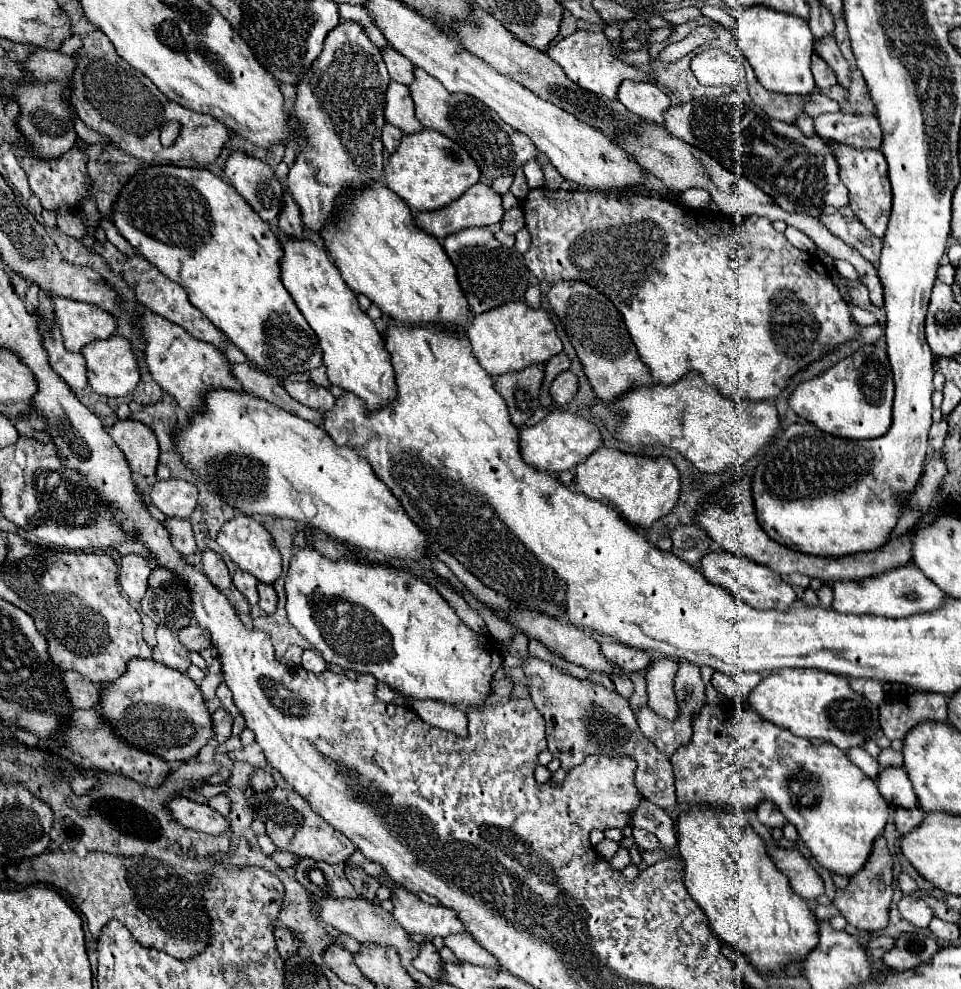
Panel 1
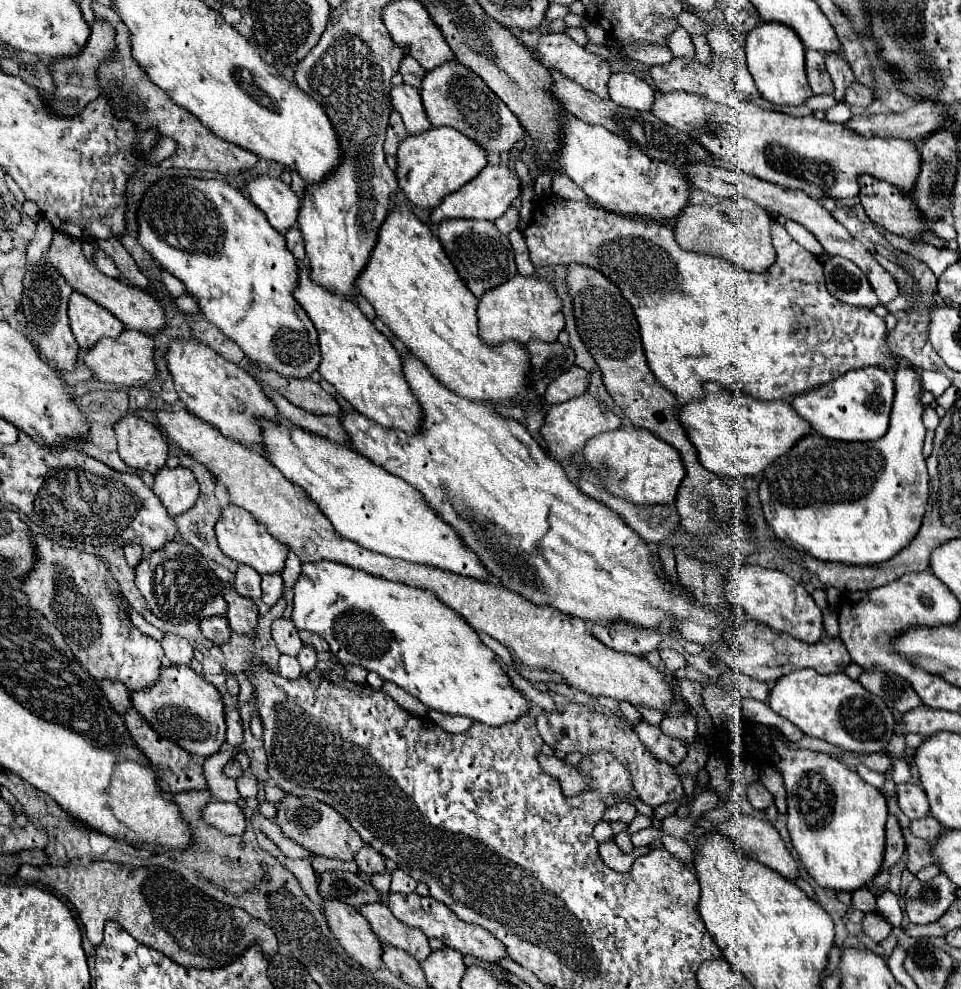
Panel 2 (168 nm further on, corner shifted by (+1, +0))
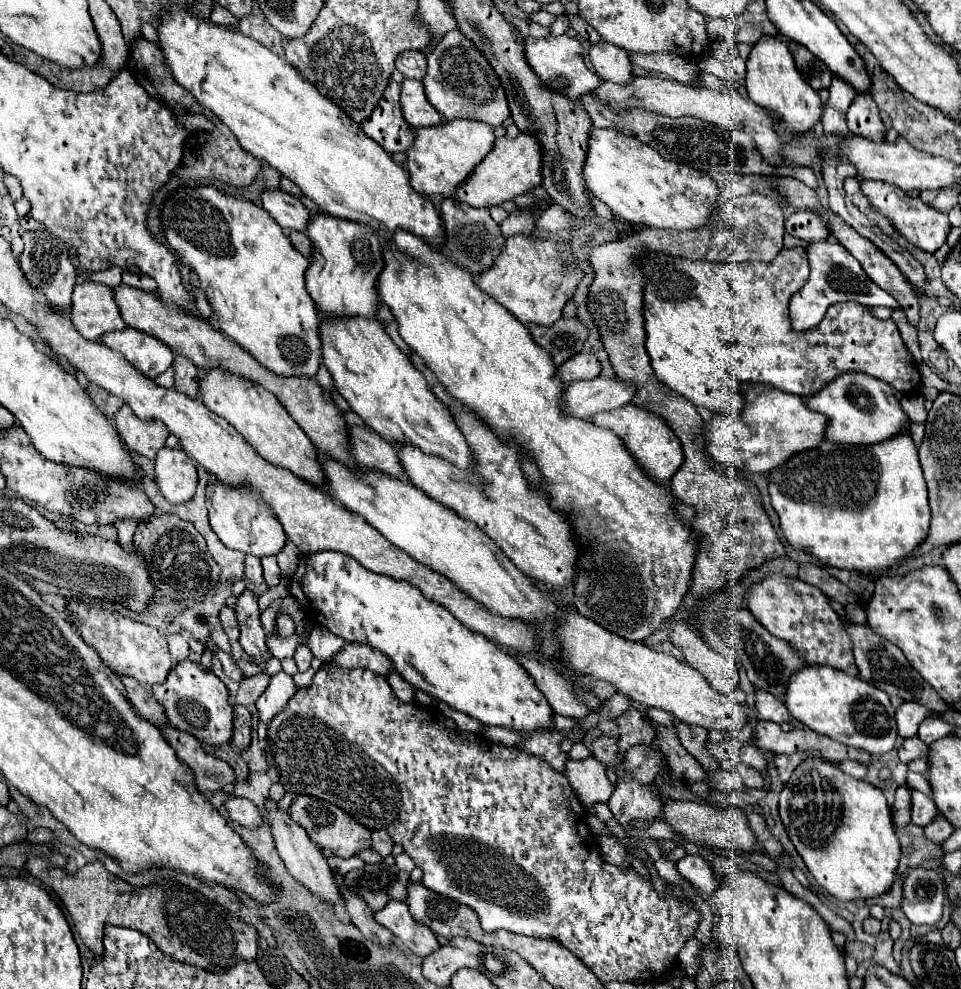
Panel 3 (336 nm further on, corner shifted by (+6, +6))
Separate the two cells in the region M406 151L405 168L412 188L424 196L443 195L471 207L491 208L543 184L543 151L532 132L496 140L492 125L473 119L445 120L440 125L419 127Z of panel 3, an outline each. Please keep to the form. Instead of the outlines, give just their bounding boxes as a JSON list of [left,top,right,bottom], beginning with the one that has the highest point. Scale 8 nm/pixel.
[[404,118,497,198],[453,132,543,207]]

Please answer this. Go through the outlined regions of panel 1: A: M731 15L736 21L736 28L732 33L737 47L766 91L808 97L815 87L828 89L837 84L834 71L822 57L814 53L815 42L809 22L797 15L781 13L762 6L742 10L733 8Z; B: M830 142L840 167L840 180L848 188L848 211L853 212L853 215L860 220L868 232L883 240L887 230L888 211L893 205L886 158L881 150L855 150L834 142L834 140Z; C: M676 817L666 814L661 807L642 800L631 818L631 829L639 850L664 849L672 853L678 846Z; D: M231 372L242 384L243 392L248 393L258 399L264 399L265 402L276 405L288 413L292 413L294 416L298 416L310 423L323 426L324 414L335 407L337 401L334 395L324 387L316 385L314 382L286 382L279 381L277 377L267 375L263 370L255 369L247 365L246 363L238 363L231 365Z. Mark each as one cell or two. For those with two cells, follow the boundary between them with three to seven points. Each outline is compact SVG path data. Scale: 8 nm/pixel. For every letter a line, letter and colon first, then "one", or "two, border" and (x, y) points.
A: two, border (814, 53), (810, 57), (810, 69), (816, 86)
B: one
C: two, border (631, 826), (639, 826), (652, 833), (661, 847)
D: two, border (282, 381), (283, 388), (293, 398), (320, 410), (323, 414)

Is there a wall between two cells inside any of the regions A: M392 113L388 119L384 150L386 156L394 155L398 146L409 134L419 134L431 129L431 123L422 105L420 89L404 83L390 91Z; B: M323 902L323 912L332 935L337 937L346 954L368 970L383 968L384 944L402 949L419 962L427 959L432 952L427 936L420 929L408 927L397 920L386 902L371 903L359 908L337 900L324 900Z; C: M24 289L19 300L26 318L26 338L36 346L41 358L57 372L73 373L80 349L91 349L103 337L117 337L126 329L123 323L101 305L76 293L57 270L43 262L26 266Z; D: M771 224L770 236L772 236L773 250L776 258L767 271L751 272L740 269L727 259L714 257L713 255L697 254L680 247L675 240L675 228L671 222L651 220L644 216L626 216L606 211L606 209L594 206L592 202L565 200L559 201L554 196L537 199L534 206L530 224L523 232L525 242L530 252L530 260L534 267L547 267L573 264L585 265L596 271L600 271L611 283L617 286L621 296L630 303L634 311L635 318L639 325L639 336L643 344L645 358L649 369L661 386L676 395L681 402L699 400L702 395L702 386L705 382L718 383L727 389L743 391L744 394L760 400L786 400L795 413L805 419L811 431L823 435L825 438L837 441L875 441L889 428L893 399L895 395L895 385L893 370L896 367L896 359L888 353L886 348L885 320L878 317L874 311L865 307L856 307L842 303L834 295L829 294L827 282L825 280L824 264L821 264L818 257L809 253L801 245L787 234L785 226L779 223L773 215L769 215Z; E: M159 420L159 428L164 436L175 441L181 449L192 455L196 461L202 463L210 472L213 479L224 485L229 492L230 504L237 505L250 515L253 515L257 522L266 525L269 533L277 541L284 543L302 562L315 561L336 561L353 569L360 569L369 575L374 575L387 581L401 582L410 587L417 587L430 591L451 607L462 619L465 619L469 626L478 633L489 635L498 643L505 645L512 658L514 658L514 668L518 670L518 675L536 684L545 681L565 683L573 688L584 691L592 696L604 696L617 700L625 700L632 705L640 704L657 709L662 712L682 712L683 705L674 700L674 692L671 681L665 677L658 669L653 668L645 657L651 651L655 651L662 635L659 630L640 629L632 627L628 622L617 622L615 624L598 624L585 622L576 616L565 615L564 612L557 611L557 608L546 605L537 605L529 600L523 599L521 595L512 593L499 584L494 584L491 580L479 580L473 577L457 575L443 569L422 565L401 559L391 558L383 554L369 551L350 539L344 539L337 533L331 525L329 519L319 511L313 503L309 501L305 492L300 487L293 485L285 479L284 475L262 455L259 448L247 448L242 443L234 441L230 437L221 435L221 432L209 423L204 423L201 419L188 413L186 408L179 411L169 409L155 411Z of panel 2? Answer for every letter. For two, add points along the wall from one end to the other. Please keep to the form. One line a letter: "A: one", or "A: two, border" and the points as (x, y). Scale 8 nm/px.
A: two, border (392, 111), (394, 110), (400, 116), (404, 127), (410, 133)
B: two, border (356, 908), (367, 921), (372, 931), (384, 943)
C: two, border (74, 292), (67, 301), (67, 317), (72, 335), (80, 348)
D: two, border (891, 371), (878, 365), (849, 369), (789, 399)
E: two, border (586, 622), (585, 626), (606, 646), (617, 651), (627, 651), (630, 654), (644, 658)

